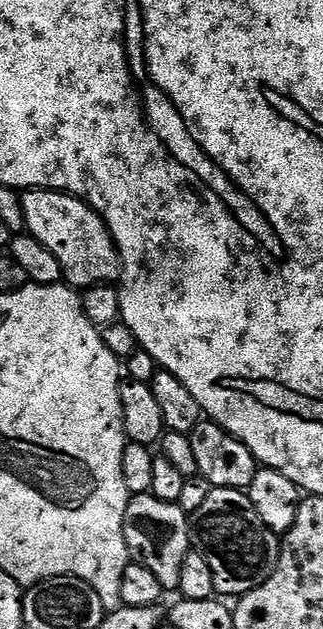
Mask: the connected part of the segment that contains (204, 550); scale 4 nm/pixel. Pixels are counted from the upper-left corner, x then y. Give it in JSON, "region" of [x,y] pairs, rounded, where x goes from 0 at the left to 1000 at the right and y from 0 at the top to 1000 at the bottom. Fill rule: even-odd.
{"region":[[[653,777],[632,803],[598,812],[585,827],[591,871],[656,903],[663,936],[678,948],[746,949],[830,924],[861,897],[867,857],[805,828],[805,816],[793,816],[762,781]]]}

